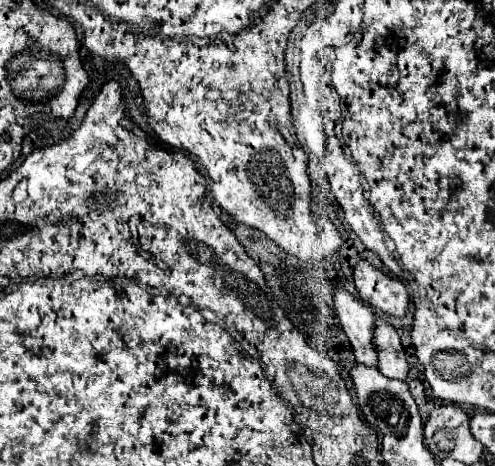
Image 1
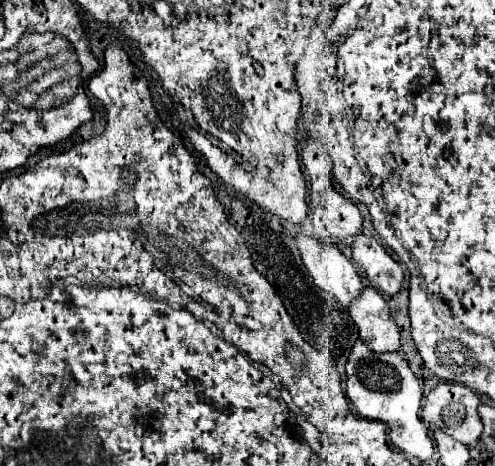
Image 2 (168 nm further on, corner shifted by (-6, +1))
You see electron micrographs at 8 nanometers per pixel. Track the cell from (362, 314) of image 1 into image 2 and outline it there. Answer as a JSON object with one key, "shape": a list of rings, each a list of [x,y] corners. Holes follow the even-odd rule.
{"shape":[[[297,235],[303,265],[319,289],[327,289],[345,309],[361,295],[363,281],[355,265],[335,247],[307,235]]]}

